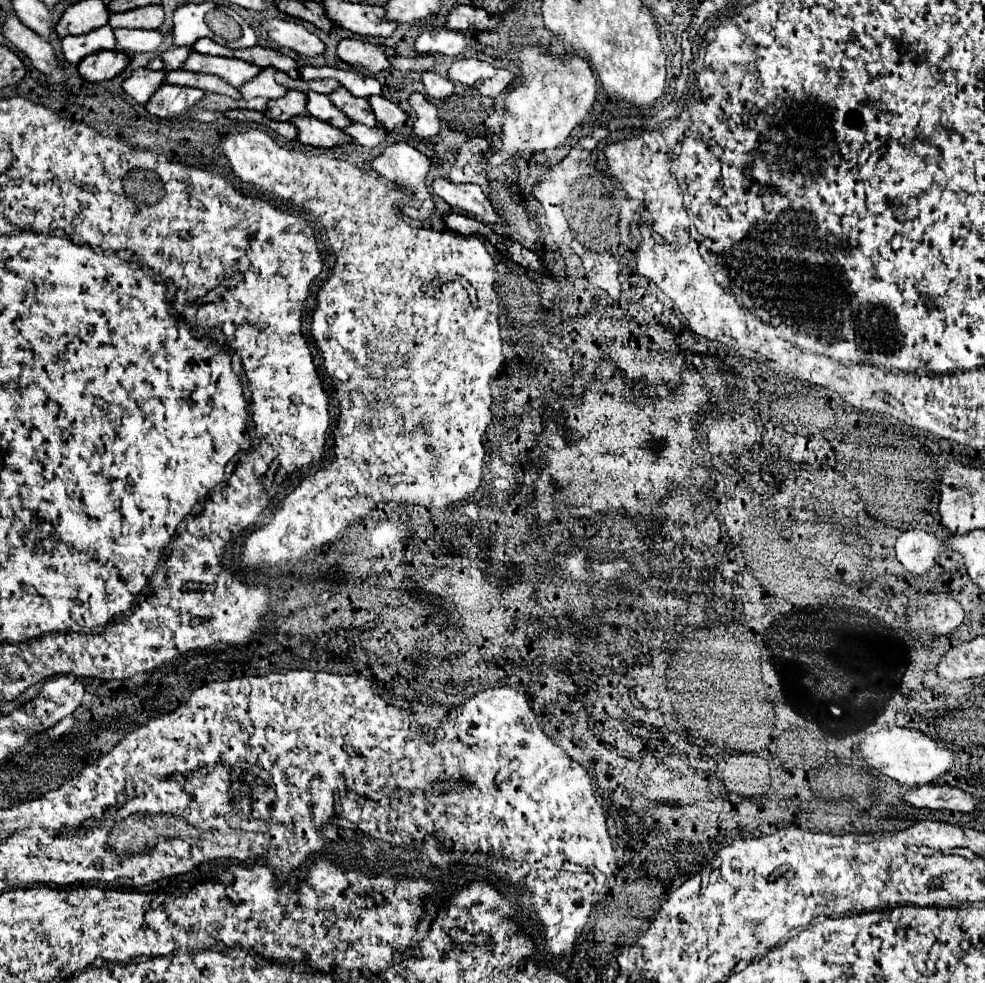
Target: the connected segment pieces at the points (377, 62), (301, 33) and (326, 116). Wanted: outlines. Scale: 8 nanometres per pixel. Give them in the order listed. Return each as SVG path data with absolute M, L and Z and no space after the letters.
M341 39L337 43L337 57L345 63L361 65L369 73L379 73L391 67L383 47L373 45L369 41L361 41L361 39Z
M267 19L261 23L261 29L273 39L279 47L287 47L299 55L321 55L325 51L323 41L307 31L301 23L295 21L281 21L281 19Z
M307 91L307 113L337 129L345 129L351 123L349 117L345 117L345 113L341 113L337 107L333 107L329 97L313 93L313 91Z

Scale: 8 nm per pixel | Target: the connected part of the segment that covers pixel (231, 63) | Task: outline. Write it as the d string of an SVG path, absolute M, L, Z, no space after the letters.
M191 51L191 55L181 65L181 69L217 75L217 77L225 79L233 87L239 87L239 85L247 83L251 77L255 77L261 71L261 67L257 67L253 63L245 63L241 59L211 57L211 55L201 55L197 51Z

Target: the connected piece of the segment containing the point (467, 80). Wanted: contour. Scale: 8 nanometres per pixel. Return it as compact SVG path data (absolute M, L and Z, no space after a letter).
M457 59L449 67L449 79L463 85L475 85L479 79L489 79L495 75L495 67L479 59Z

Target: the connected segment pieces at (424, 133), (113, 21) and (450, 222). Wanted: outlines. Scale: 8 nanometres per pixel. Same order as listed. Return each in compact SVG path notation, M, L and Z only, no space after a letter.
M413 93L409 97L409 105L417 113L417 119L413 123L413 133L419 137L433 137L439 133L441 121L439 121L439 111L437 107L425 99L421 93Z
M145 5L137 7L125 13L115 13L109 17L109 23L113 29L159 29L163 23L163 9L161 5Z
M449 213L449 215L443 215L443 223L457 231L457 233L463 233L463 235L479 235L479 231L483 231L483 223L473 219L473 217L467 217L467 215L459 215L459 213Z

